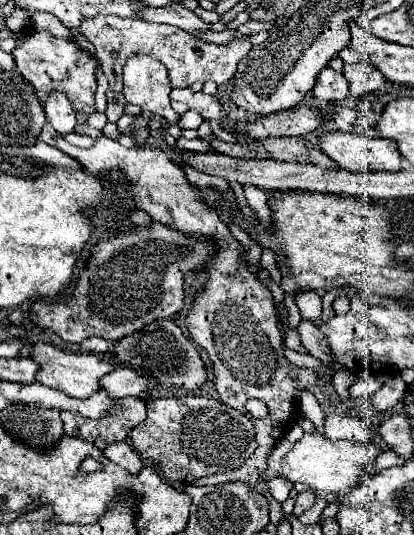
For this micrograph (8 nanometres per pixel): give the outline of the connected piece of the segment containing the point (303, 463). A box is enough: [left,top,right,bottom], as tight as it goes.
[262,431,382,501]

